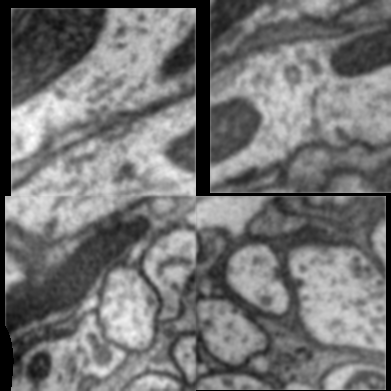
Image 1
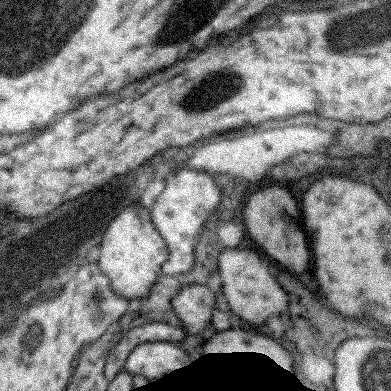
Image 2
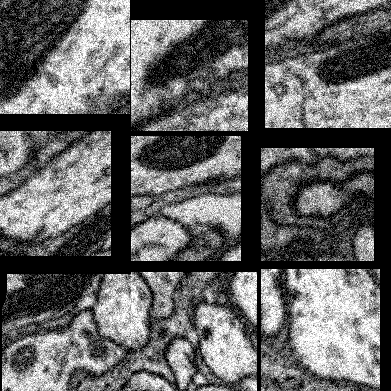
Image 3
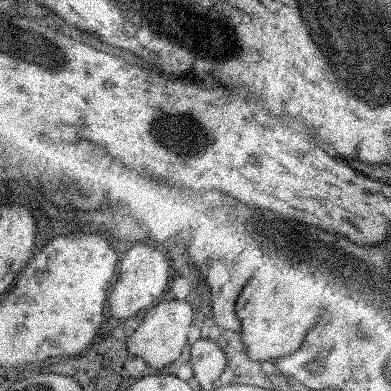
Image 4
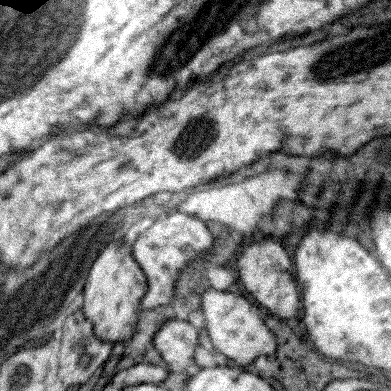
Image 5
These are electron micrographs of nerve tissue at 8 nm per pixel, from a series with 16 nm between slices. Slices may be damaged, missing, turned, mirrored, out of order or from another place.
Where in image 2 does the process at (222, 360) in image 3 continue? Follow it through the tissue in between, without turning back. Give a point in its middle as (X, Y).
(251, 293)

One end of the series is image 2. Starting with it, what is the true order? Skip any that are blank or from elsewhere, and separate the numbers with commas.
2, 5, 4, 1, 3

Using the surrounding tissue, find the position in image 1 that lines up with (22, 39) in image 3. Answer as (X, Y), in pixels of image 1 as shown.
(37, 60)

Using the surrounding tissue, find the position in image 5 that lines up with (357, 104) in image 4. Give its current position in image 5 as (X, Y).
(9, 103)

